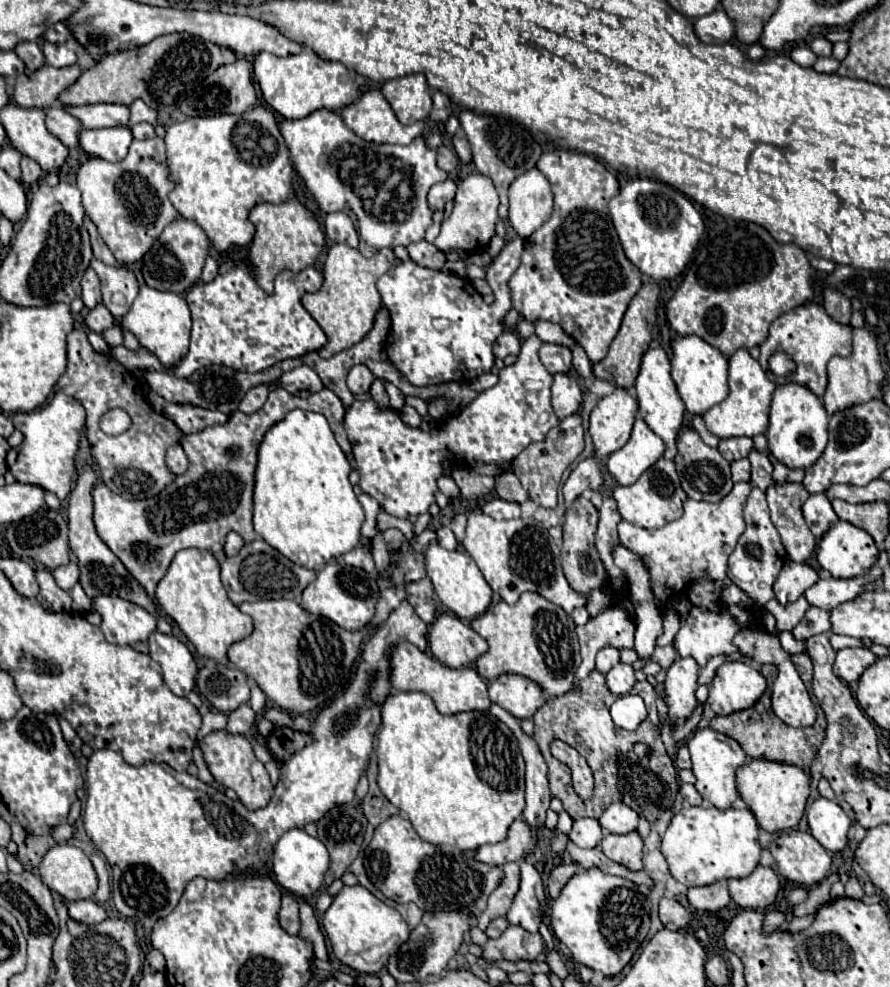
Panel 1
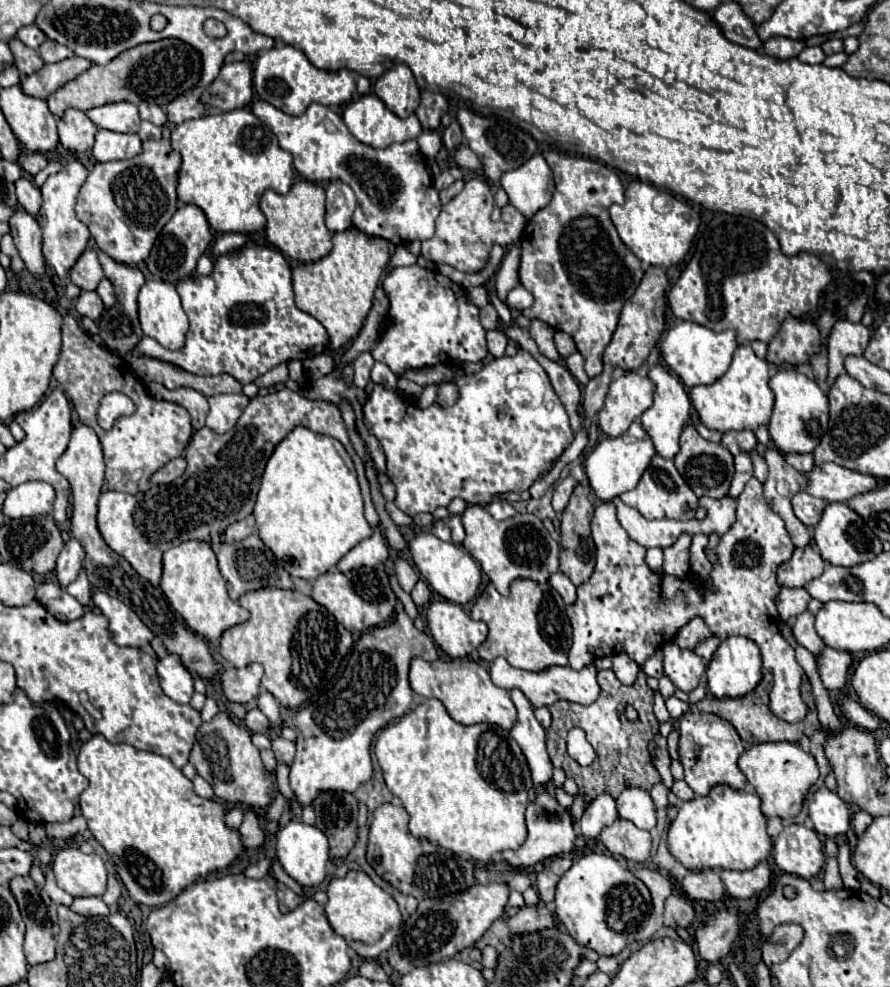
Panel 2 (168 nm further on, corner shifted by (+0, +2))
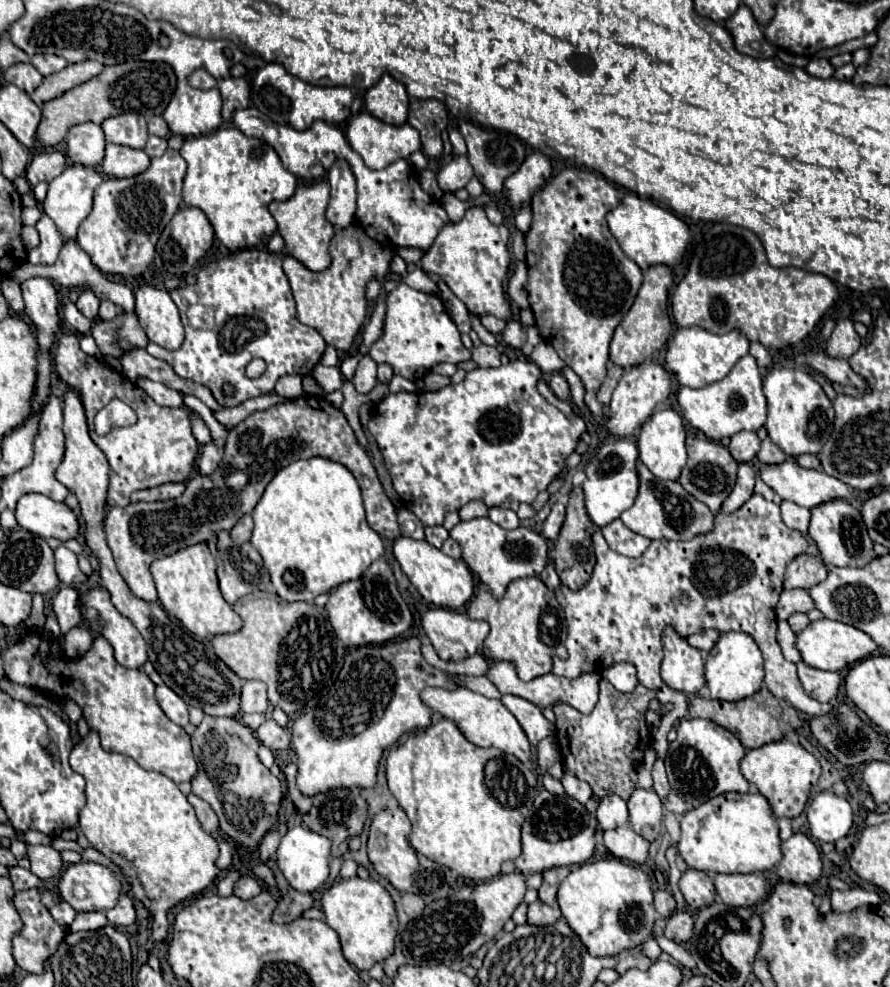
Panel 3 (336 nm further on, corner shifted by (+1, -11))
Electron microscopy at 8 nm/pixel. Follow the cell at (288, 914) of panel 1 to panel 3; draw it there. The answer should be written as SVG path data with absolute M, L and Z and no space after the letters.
M271 856L269 858L269 868L275 874L277 888L281 888L281 900L279 900L279 904L277 904L275 912L273 912L273 922L277 922L277 924L289 924L289 922L293 922L295 918L299 918L305 910L309 910L313 906L313 898L309 894L301 894L297 890L293 890L273 862L275 862L275 858Z

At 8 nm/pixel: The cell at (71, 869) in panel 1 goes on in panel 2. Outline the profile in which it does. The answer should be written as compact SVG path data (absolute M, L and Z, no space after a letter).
M74 847L58 851L52 863L58 887L72 897L100 897L108 885L108 869L96 853L82 853Z

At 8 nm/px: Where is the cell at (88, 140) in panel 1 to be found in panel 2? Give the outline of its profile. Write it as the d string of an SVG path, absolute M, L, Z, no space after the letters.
M100 129L96 135L96 143L92 155L98 161L114 161L114 159L130 159L142 153L142 141L138 135L116 133L108 129Z

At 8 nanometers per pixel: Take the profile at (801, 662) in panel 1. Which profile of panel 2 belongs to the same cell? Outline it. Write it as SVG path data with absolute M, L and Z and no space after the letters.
M764 673L762 681L756 685L754 691L750 691L748 695L744 697L726 697L726 699L718 699L714 695L706 695L702 701L696 703L696 707L700 711L710 711L726 721L730 721L738 735L742 737L744 743L750 743L750 745L756 745L756 743L764 743L764 741L796 741L802 737L802 735L812 735L816 729L820 729L820 723L818 723L818 717L816 717L816 705L814 705L814 699L812 699L812 693L810 693L810 683L804 685L806 687L806 705L808 705L808 713L802 721L798 723L786 723L782 719L778 719L772 711L770 711L770 689L772 689L772 675L770 673Z

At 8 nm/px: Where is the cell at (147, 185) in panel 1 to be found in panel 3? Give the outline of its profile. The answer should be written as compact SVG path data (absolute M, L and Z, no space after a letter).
M167 148L161 158L151 158L151 166L131 178L107 178L95 188L95 200L91 214L79 224L77 244L91 256L93 264L105 274L121 274L121 276L139 276L143 274L155 256L155 244L165 230L165 224L173 218L173 212L181 208L181 184L185 178L185 160L177 150Z

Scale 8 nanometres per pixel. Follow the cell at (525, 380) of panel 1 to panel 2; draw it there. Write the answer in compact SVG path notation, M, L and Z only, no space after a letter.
M518 349L514 357L492 359L476 373L456 377L456 387L458 399L450 407L432 403L428 409L422 409L416 401L382 385L374 385L364 405L364 421L382 443L388 459L388 477L396 485L394 503L408 515L434 513L438 507L448 507L456 497L468 505L486 507L500 493L522 493L546 477L554 461L574 441L568 413L554 393L546 371L524 349Z

